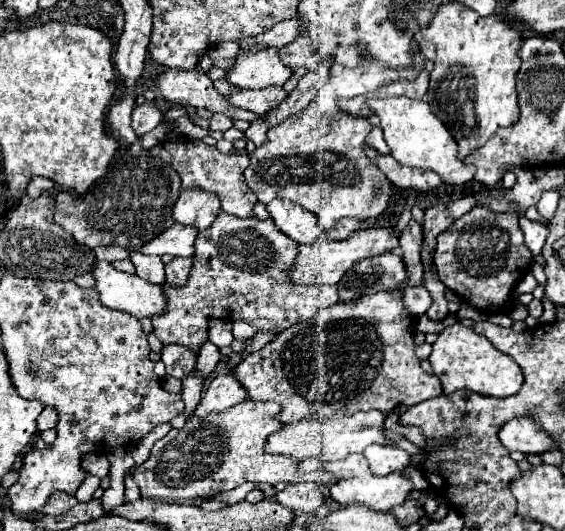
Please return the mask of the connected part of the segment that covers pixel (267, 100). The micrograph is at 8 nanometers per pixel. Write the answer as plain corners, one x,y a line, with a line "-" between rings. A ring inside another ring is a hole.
268,87
268,89
260,89
260,91
240,89
228,97
228,101
232,105
252,111
256,115
264,115
264,113
272,111
286,99
288,99
288,93
282,87

